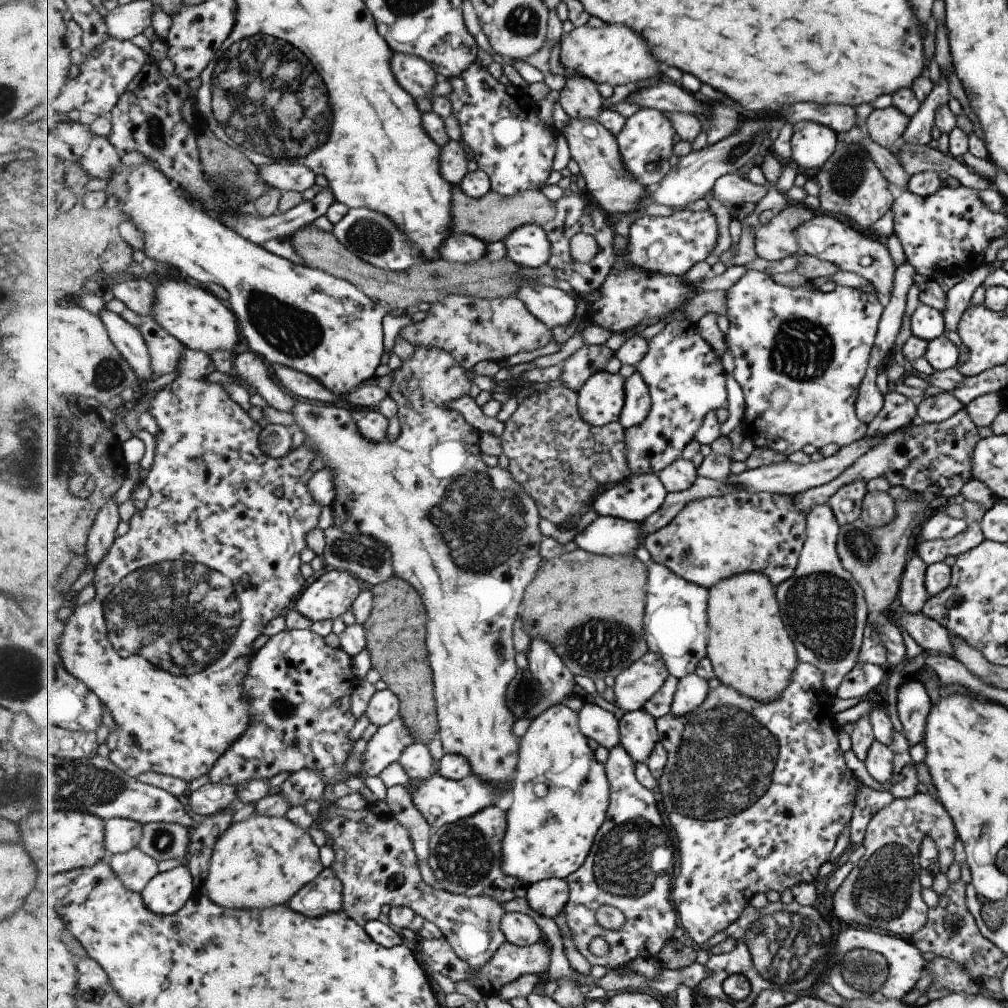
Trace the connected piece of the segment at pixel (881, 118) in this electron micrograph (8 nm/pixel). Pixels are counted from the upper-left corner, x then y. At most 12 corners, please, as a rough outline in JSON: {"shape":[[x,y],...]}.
{"shape":[[896,106],[874,109],[864,123],[880,146],[895,149],[910,116]]}

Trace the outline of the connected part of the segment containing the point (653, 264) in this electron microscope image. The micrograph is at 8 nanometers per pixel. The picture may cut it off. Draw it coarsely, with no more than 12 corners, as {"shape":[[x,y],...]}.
{"shape":[[712,210],[643,215],[626,260],[684,277],[716,252]]}

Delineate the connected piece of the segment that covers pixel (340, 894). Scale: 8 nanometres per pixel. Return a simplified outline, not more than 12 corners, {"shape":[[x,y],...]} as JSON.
{"shape":[[330,866],[290,902],[306,916],[342,912],[345,886]]}

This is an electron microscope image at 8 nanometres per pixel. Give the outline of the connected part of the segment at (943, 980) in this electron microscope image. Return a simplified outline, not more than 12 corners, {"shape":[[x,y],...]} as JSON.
{"shape":[[939,958],[927,963],[934,976],[925,994],[930,1001],[978,994],[979,984],[964,966]]}

